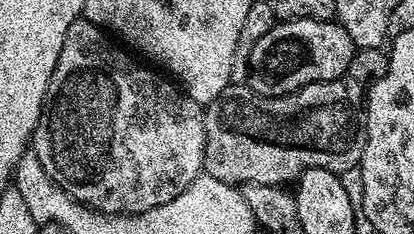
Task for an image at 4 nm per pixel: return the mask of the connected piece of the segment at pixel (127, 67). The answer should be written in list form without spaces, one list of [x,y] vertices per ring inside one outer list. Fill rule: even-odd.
[[[78,20],[74,24],[70,24],[70,28],[66,32],[66,40],[62,40],[62,52],[58,52],[58,64],[54,64],[54,72],[48,81],[44,107],[30,143],[31,153],[32,150],[36,153],[36,162],[40,165],[37,167],[53,181],[54,185],[63,186],[71,198],[83,202],[85,206],[105,216],[144,214],[148,210],[158,208],[162,204],[174,200],[174,196],[186,192],[186,188],[190,188],[192,181],[204,169],[206,132],[204,131],[204,112],[201,103],[194,101],[175,81],[169,80],[163,73],[157,72],[147,65],[139,66],[135,60],[137,61],[127,49],[117,45],[105,31],[95,26],[93,22]]]

